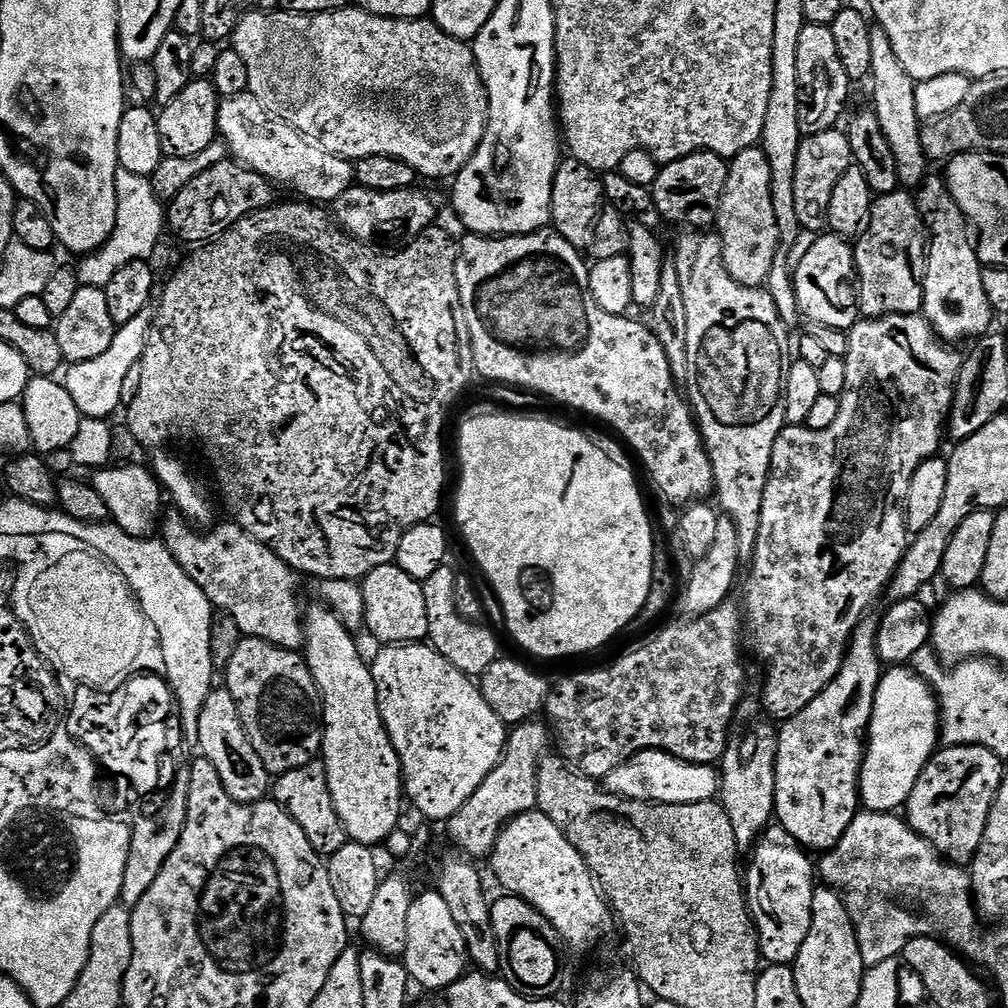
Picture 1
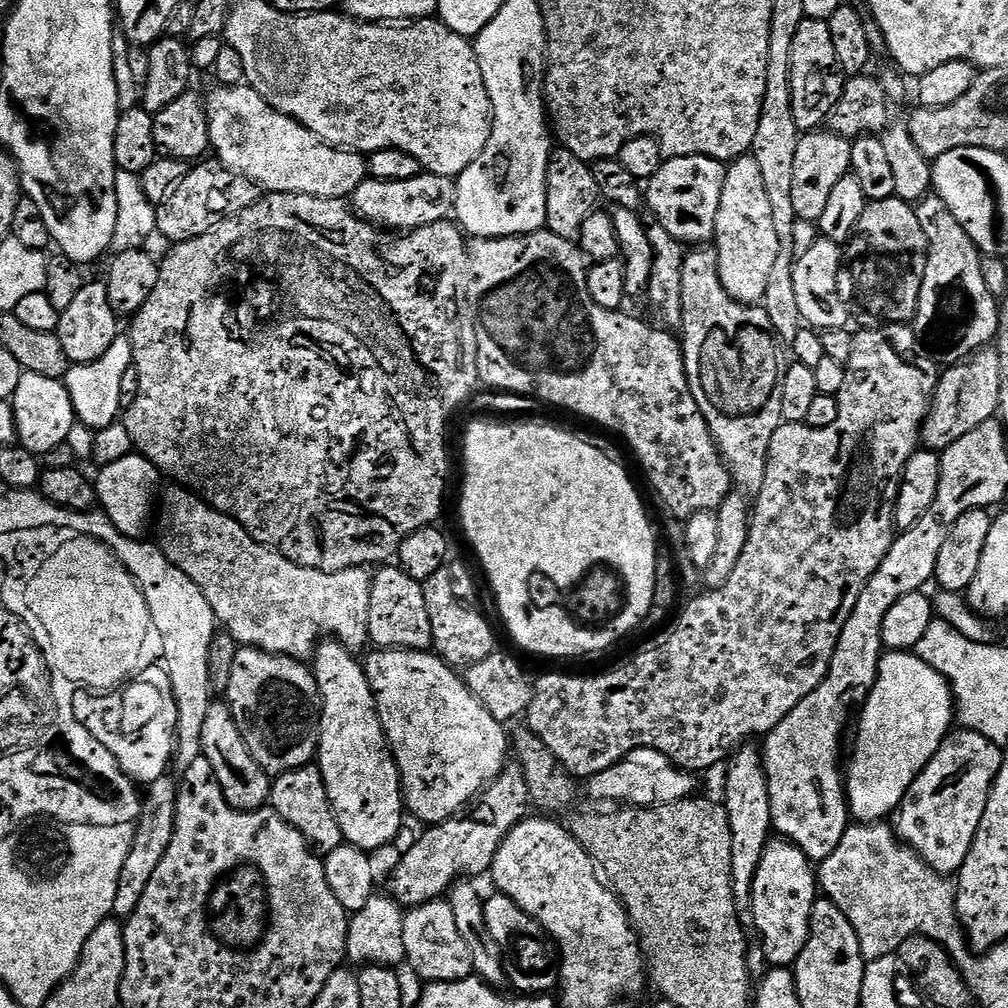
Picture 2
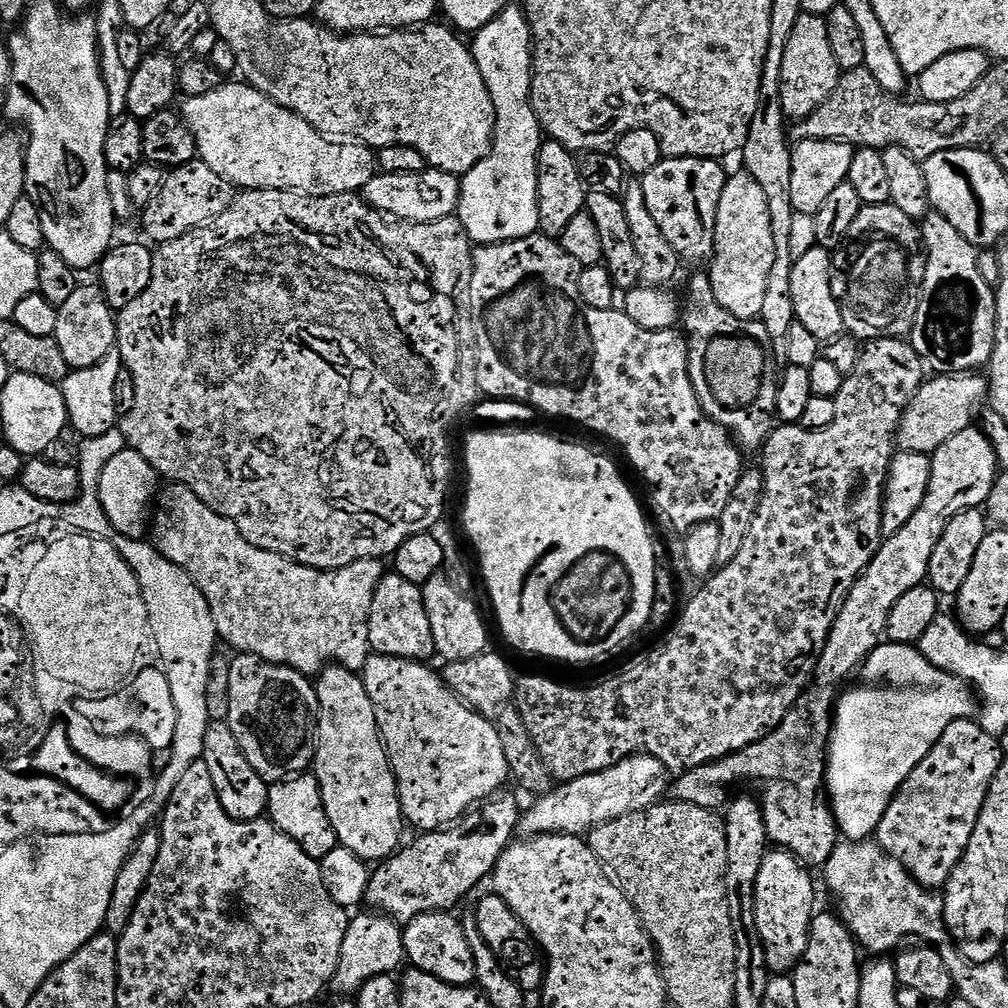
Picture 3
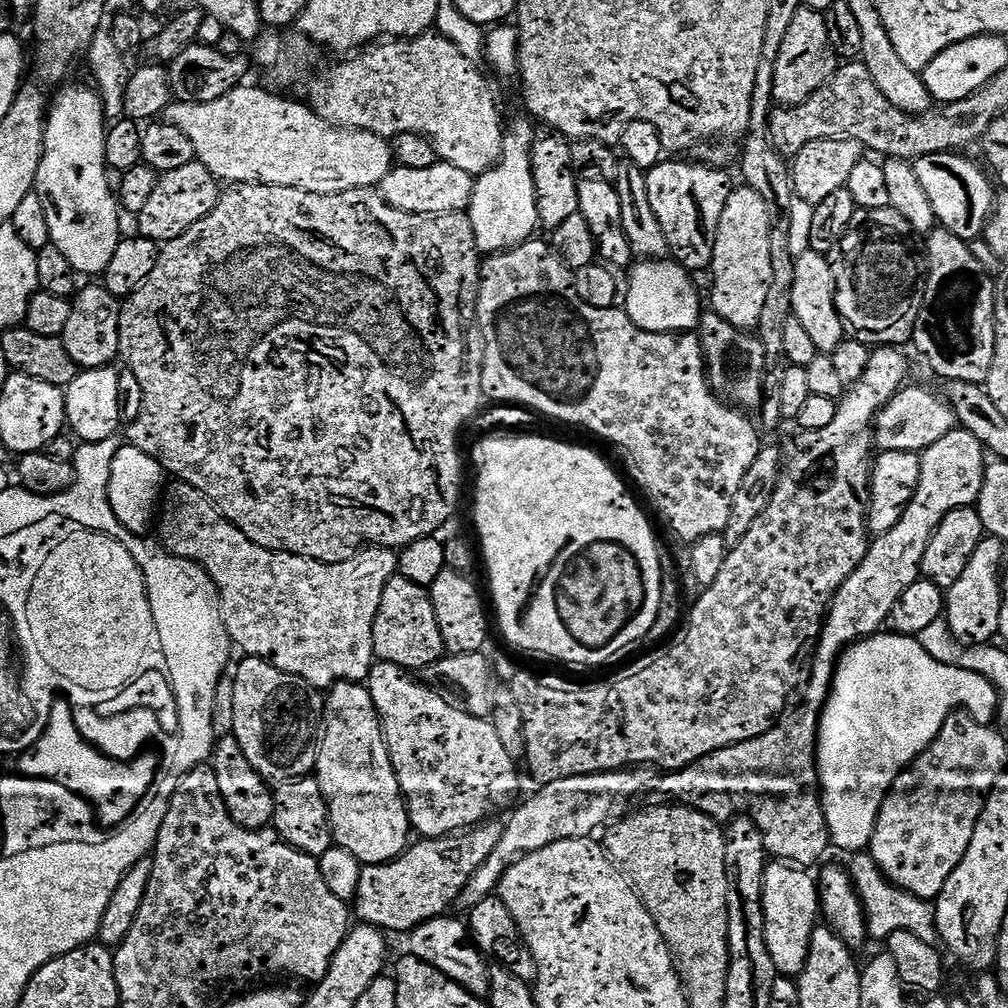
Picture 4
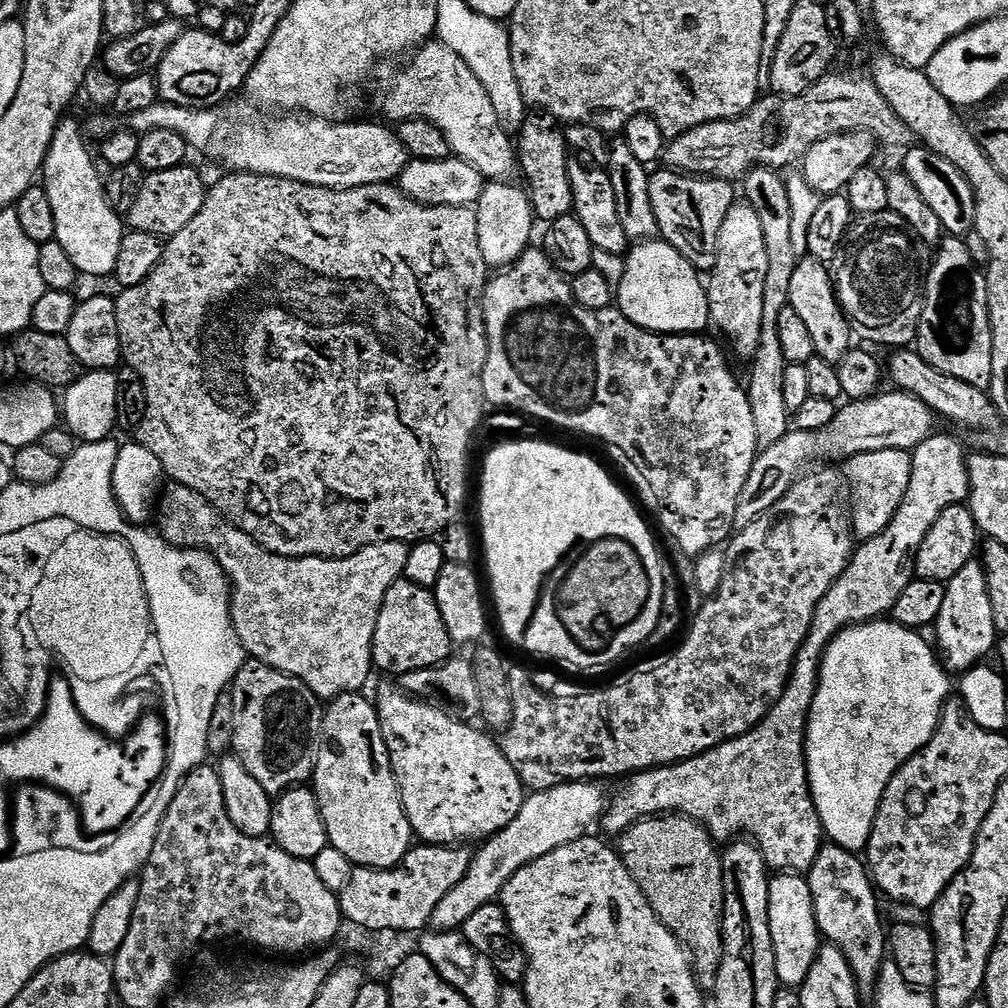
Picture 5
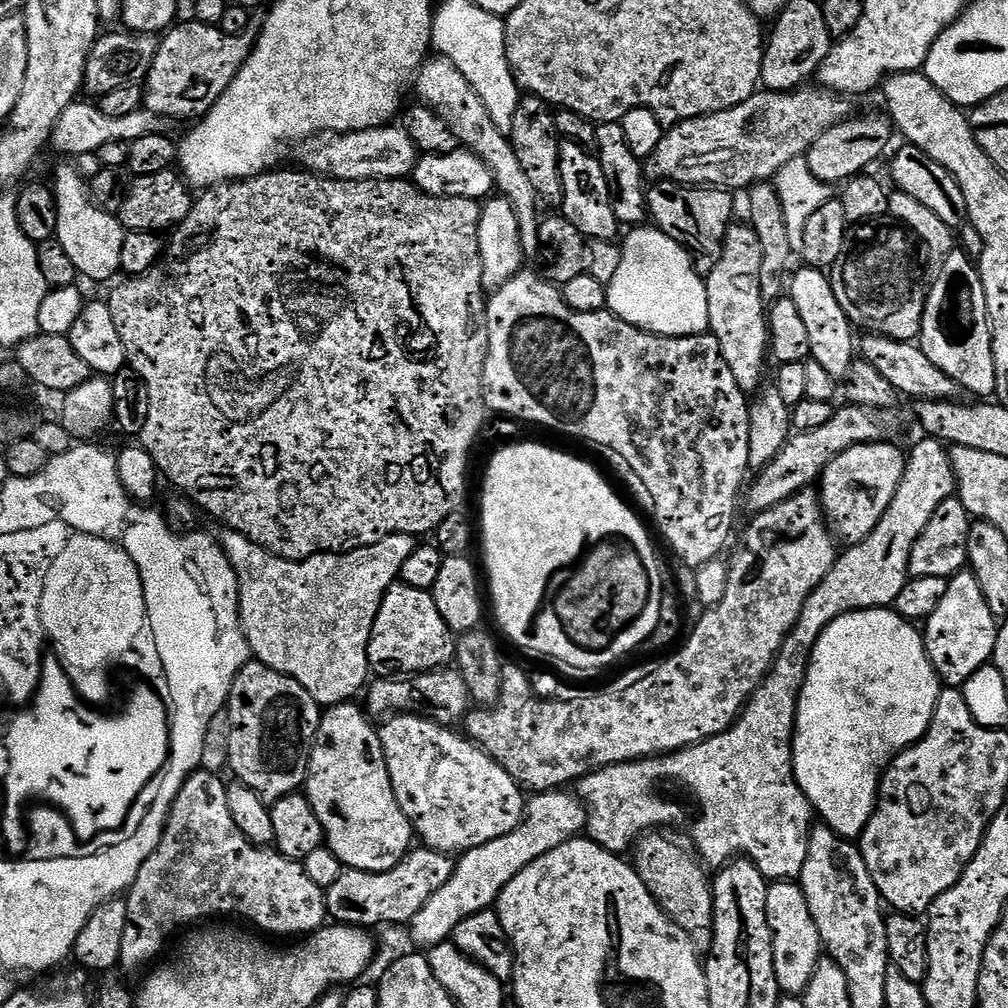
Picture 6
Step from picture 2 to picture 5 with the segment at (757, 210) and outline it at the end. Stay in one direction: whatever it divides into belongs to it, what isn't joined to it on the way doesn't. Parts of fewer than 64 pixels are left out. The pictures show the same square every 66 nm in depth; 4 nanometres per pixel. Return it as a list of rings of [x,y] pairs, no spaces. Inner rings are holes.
[[[737,202],[726,214],[726,222],[722,222],[722,234],[718,238],[718,258],[706,280],[708,294],[708,311],[711,323],[732,343],[732,348],[740,352],[744,362],[751,361],[758,350],[758,342],[762,338],[762,293],[766,291],[766,242],[762,238],[762,222],[758,214],[747,202]]]

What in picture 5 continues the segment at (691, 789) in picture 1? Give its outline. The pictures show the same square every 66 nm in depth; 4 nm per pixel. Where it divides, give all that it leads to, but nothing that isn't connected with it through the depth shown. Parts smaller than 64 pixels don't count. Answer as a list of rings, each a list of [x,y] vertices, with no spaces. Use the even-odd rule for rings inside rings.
[[[573,782],[559,784],[550,790],[532,792],[525,799],[518,818],[514,818],[514,822],[510,822],[510,826],[506,826],[496,835],[487,837],[475,849],[466,878],[462,878],[462,882],[458,882],[458,886],[454,886],[454,890],[450,890],[450,894],[446,894],[446,898],[442,898],[442,902],[438,902],[438,907],[435,908],[432,915],[431,927],[438,932],[455,932],[463,929],[470,914],[474,914],[474,910],[482,910],[482,906],[493,903],[503,892],[506,882],[510,878],[514,878],[514,874],[518,874],[518,870],[522,870],[522,866],[550,854],[550,850],[558,850],[570,842],[583,840],[585,836],[589,835],[593,831],[592,827],[595,824],[597,827],[601,823],[606,811],[604,792],[598,785],[599,783],[596,782]]]

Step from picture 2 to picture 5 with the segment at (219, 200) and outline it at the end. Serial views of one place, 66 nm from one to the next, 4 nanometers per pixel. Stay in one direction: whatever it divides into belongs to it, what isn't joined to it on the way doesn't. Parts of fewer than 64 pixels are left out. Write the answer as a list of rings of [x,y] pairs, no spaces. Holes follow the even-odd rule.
[[[191,166],[149,172],[138,190],[138,199],[134,201],[134,206],[130,206],[126,217],[127,227],[134,232],[154,234],[161,238],[176,236],[186,230],[194,218],[198,218],[198,210],[202,210],[206,202],[208,189],[209,185],[204,184],[199,170]]]

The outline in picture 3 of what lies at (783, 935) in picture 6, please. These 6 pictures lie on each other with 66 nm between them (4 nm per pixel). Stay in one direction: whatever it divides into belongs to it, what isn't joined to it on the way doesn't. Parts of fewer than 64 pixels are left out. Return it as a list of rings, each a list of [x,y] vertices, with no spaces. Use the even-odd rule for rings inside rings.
[[[787,850],[769,851],[762,862],[762,870],[758,870],[754,886],[756,925],[769,973],[791,973],[806,954],[812,918],[818,908],[811,875],[813,873],[800,859]]]

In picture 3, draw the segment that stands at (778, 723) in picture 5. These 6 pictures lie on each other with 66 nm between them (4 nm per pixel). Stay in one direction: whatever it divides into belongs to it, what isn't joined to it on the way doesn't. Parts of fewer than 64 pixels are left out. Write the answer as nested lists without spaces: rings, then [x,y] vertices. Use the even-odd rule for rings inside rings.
[[[973,426],[962,430],[962,434],[954,434],[954,438],[942,442],[942,446],[938,446],[938,450],[931,453],[931,458],[930,486],[926,490],[926,498],[922,506],[914,514],[914,518],[910,518],[910,522],[906,522],[906,526],[898,530],[898,534],[887,537],[881,543],[878,554],[874,554],[874,558],[868,563],[867,570],[860,575],[858,582],[854,582],[846,602],[836,616],[834,626],[830,630],[830,638],[826,638],[826,650],[822,650],[822,658],[812,676],[812,683],[798,698],[798,702],[794,702],[794,706],[788,711],[783,722],[766,738],[746,746],[741,752],[731,752],[726,758],[716,760],[712,764],[703,764],[683,773],[677,779],[680,781],[677,784],[675,781],[670,788],[671,795],[675,799],[716,810],[721,807],[720,803],[721,805],[725,803],[724,791],[735,780],[757,780],[761,790],[764,791],[762,803],[769,841],[777,849],[791,852],[800,859],[801,864],[812,870],[819,869],[826,863],[838,843],[836,815],[832,813],[832,805],[828,801],[826,777],[828,775],[828,737],[832,735],[836,701],[842,695],[842,689],[845,687],[844,680],[850,679],[855,672],[857,675],[863,669],[865,658],[885,639],[890,610],[894,610],[894,602],[898,602],[898,598],[902,598],[906,590],[914,590],[919,584],[927,581],[930,554],[934,554],[934,546],[938,546],[938,538],[942,538],[950,518],[954,518],[954,514],[962,514],[962,510],[967,508],[983,509],[996,485],[998,475],[996,451],[990,438],[986,438],[986,434],[979,427]]]

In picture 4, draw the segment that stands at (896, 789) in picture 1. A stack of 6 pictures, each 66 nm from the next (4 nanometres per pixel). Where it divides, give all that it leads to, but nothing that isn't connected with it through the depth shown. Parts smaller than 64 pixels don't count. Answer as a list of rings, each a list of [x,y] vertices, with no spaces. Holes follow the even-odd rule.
[[[881,630],[875,636],[868,636],[857,644],[852,644],[846,651],[840,654],[840,660],[836,663],[836,669],[832,678],[832,688],[828,693],[828,700],[824,704],[824,710],[820,713],[820,735],[816,737],[816,771],[818,773],[818,788],[820,803],[824,805],[824,817],[828,827],[828,838],[833,849],[841,848],[847,854],[860,854],[871,845],[874,826],[878,822],[878,814],[886,794],[892,789],[892,784],[904,771],[911,766],[923,752],[928,749],[938,738],[946,718],[957,710],[963,710],[971,714],[980,724],[988,724],[997,715],[997,704],[1001,698],[994,685],[986,678],[974,672],[964,671],[955,664],[943,664],[936,661],[922,648],[917,637],[900,636],[891,630]]]

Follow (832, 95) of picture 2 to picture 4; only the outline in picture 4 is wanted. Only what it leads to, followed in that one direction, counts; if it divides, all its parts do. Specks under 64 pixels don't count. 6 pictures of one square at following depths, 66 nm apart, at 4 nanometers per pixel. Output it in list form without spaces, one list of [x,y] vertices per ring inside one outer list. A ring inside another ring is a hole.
[[[800,7],[798,14],[790,21],[786,38],[778,50],[778,62],[774,62],[773,101],[785,108],[793,108],[806,102],[831,78],[838,67],[836,51],[830,46],[826,35],[826,18],[822,12]]]

